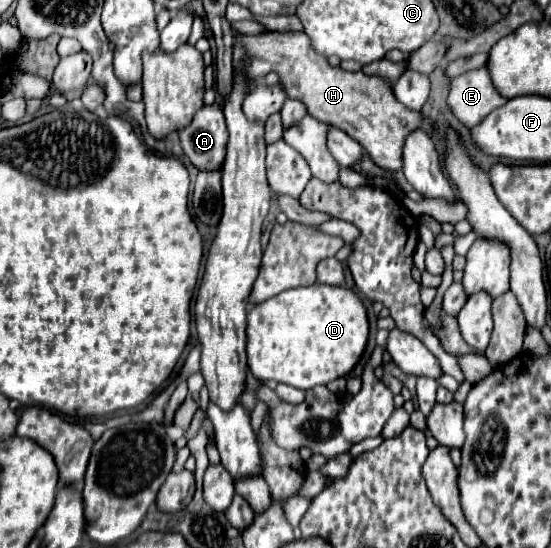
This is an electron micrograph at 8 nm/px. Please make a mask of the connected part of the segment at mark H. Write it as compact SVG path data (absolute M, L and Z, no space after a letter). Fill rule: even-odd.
M267 32L261 36L235 36L233 68L235 68L235 72L241 72L243 76L247 76L249 82L263 78L269 72L277 72L289 98L303 100L307 104L311 116L315 116L317 120L323 120L325 124L341 128L351 138L359 140L359 144L363 144L363 148L371 156L371 160L377 166L391 170L391 172L397 172L403 168L403 144L411 132L423 130L425 134L433 134L433 122L429 118L425 118L421 112L413 112L413 110L405 108L403 104L399 104L395 100L391 82L387 78L367 76L363 72L347 72L341 66L331 66L327 62L327 58L323 58L321 54L315 52L315 48L311 46L311 40L305 32ZM247 54L251 58L249 64L245 64Z

